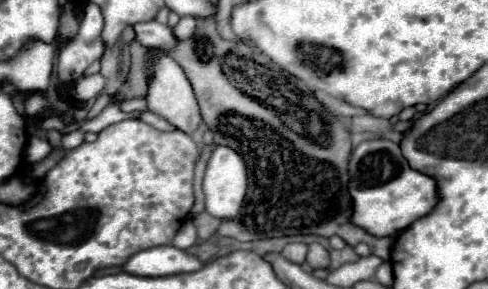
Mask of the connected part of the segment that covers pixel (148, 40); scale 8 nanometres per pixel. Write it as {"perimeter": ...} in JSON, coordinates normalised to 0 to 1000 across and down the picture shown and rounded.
{"perimeter":[[[318,69],[273,83],[273,104],[277,104],[277,145],[285,145],[293,159],[330,166],[330,173],[346,173],[346,159],[355,159],[359,125],[355,125],[350,97],[326,83]]]}

